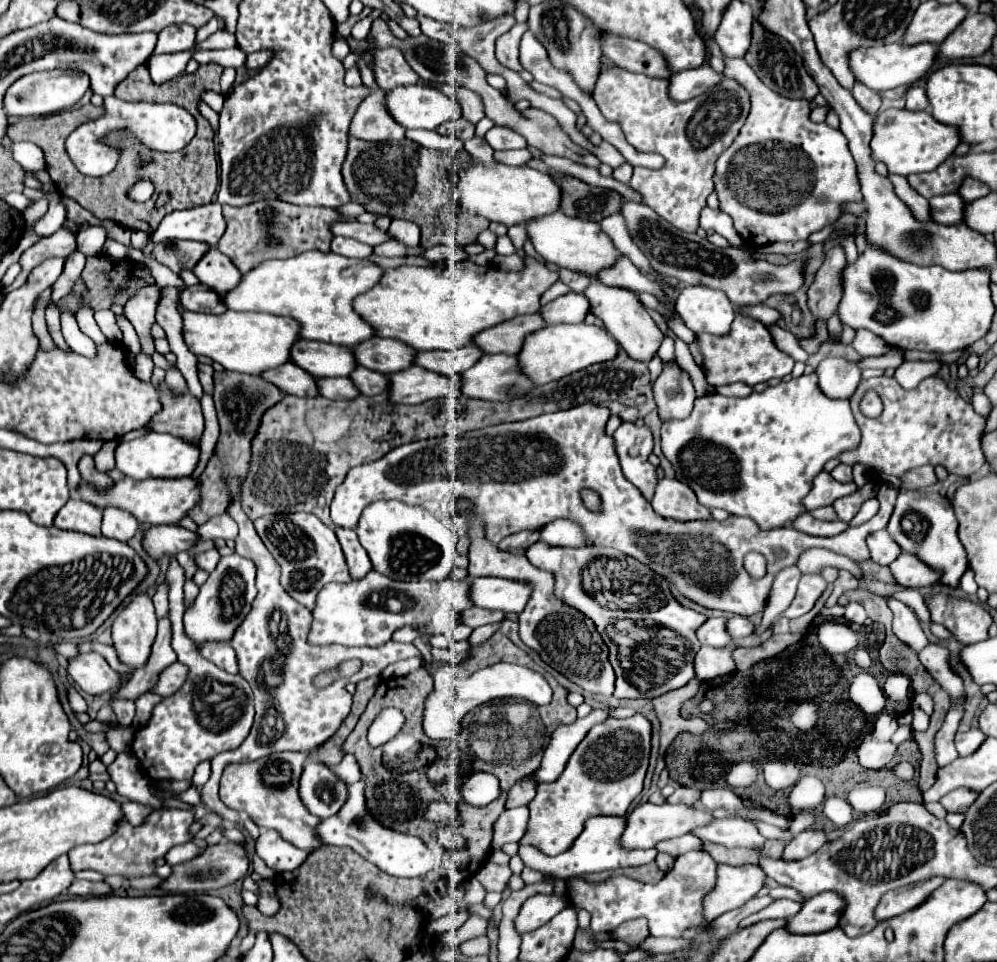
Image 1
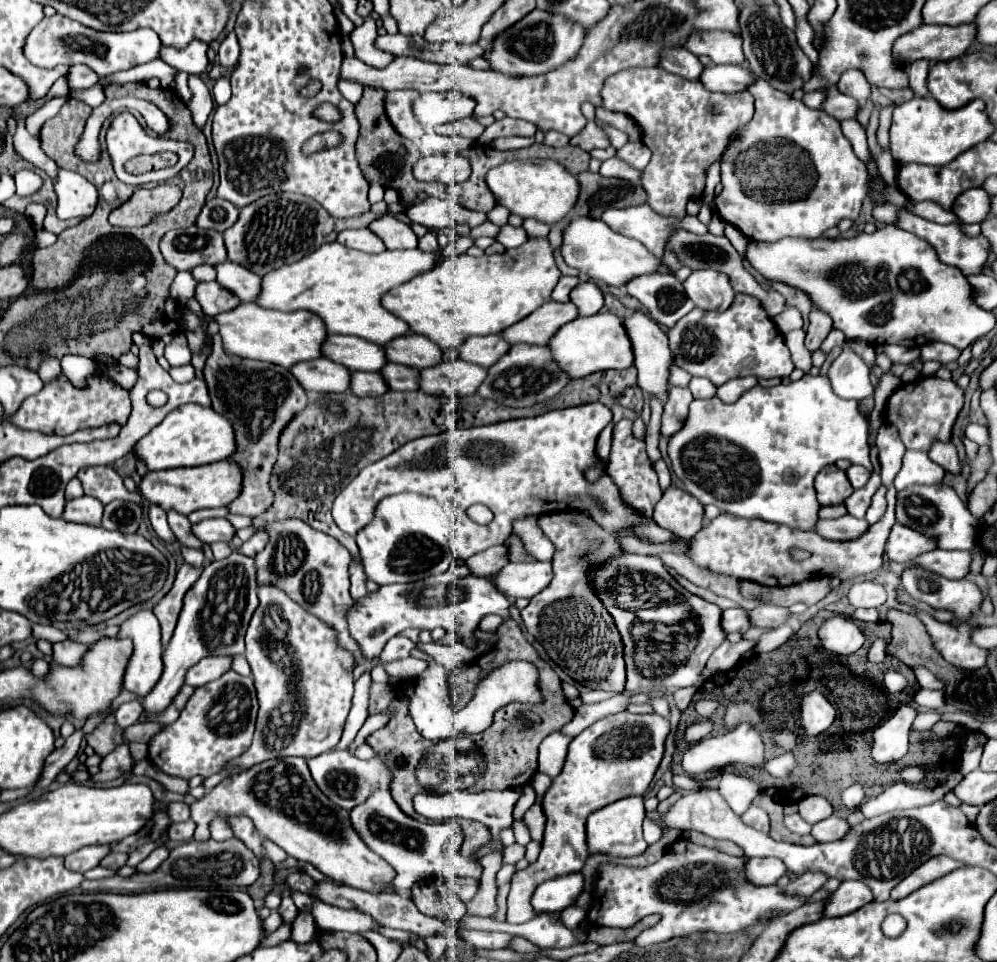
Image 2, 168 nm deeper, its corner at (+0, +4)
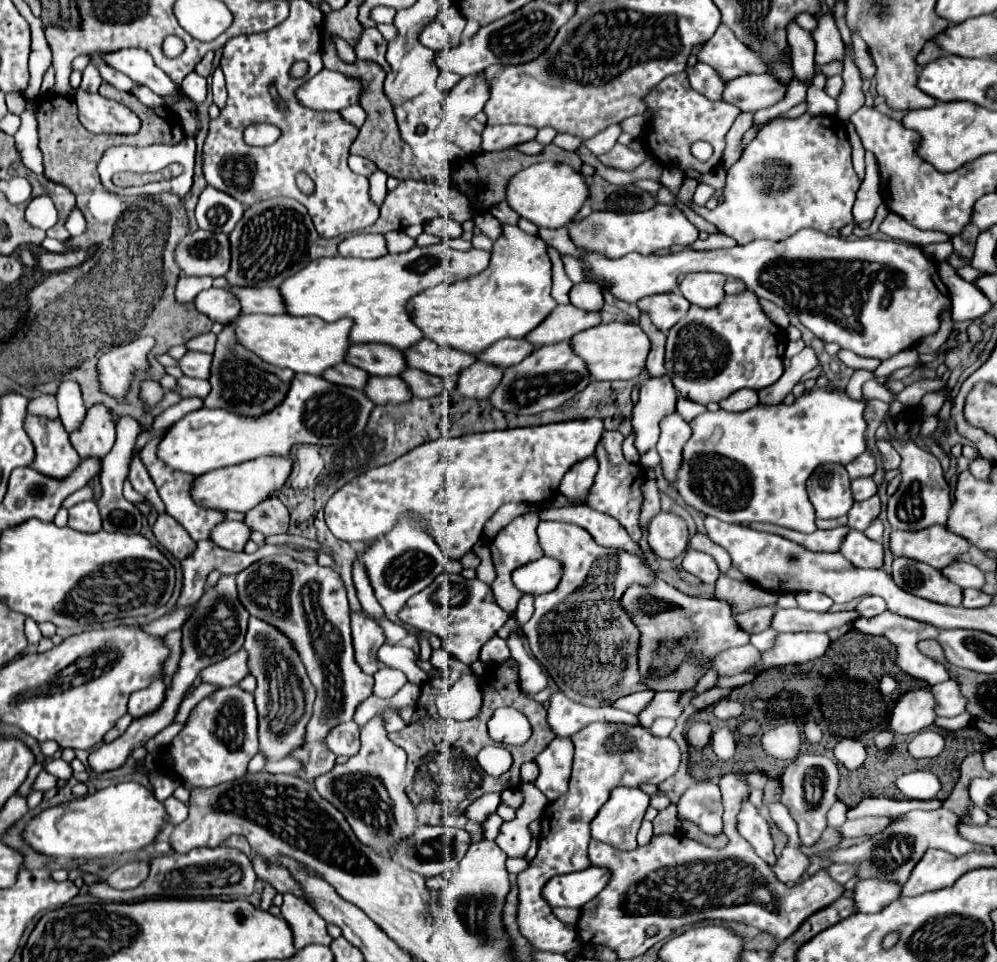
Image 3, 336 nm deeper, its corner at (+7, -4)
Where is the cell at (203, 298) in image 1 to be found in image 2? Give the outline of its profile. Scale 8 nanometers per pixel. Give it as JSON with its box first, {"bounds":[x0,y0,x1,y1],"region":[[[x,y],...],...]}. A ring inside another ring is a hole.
{"bounds":[196,282,240,318],"region":[[[200,282],[196,288],[196,300],[200,302],[200,306],[208,318],[234,310],[240,304],[238,296],[230,294],[218,282]]]}

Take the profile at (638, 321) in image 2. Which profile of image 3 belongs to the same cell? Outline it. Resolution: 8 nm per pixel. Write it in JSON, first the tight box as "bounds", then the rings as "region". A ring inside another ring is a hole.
{"bounds":[633,374,677,454],"region":[[[641,374],[635,382],[639,384],[639,402],[633,408],[633,430],[635,430],[635,436],[637,436],[635,438],[635,446],[643,454],[643,452],[647,452],[649,448],[653,448],[657,444],[657,438],[659,438],[659,420],[665,414],[675,412],[677,392],[675,392],[675,388],[671,384],[671,378],[667,378],[667,376],[653,378],[653,376]]]}

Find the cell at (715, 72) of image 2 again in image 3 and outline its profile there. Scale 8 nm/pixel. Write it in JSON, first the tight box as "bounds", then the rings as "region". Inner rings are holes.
{"bounds":[723,74,785,112],"region":[[[747,74],[725,82],[723,100],[735,104],[743,112],[745,110],[755,112],[779,102],[783,98],[783,92],[785,86],[779,86],[779,82],[773,76]]]}

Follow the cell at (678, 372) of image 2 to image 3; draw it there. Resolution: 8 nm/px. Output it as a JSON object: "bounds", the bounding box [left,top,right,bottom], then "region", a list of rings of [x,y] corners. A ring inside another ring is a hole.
{"bounds":[677,396,707,422],"region":[[[683,396],[677,398],[677,412],[679,412],[679,414],[683,416],[683,420],[687,420],[687,422],[691,422],[695,416],[703,414],[705,410],[707,410],[705,406],[701,406],[701,404],[697,404],[697,402],[689,400],[689,398],[683,398]]]}

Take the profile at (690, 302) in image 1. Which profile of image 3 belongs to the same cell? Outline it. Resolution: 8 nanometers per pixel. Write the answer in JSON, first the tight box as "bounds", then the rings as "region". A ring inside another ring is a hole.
{"bounds":[679,272,725,308],"region":[[[697,272],[697,274],[687,274],[679,284],[679,290],[691,304],[697,304],[701,308],[715,308],[725,298],[723,284],[725,284],[723,274]]]}

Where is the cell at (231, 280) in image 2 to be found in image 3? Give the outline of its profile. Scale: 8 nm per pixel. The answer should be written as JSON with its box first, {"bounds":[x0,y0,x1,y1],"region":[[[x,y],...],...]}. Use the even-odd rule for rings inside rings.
{"bounds":[227,286,283,314],"region":[[[227,286],[237,296],[243,314],[283,314],[283,300],[277,288],[239,288]]]}

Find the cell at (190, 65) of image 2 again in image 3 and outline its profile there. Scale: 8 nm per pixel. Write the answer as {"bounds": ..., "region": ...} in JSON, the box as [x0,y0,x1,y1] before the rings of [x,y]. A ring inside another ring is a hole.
{"bounds":[181,72,207,104],"region":[[[191,72],[191,74],[185,76],[185,80],[183,80],[183,84],[181,84],[181,90],[183,90],[183,94],[187,94],[195,104],[199,104],[199,102],[203,102],[205,96],[207,96],[207,82],[205,82],[203,76]]]}

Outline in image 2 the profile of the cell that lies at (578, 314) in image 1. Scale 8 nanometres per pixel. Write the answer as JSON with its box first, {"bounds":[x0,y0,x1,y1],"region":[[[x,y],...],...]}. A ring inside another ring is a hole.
{"bounds":[570,282,604,316],"region":[[[580,282],[570,298],[578,306],[580,316],[592,316],[604,306],[604,292],[596,282]]]}

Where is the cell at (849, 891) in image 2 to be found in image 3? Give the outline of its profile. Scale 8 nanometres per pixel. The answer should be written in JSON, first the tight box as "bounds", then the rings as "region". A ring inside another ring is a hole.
{"bounds":[853,880,899,912],"region":[[[861,880],[855,884],[853,890],[853,902],[855,912],[879,912],[885,908],[891,900],[899,898],[899,888],[895,884],[881,884],[879,880]]]}

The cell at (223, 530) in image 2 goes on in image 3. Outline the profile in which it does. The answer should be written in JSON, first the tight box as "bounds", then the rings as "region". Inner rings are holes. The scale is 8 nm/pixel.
{"bounds":[211,522,249,550],"region":[[[221,522],[211,530],[211,542],[215,542],[219,548],[227,550],[243,550],[245,542],[249,540],[249,528],[243,522]]]}

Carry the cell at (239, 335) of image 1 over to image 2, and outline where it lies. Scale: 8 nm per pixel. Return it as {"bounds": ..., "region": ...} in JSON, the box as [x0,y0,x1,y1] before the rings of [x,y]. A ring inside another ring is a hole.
{"bounds":[214,302,328,368],"region":[[[242,302],[238,308],[230,312],[222,312],[214,316],[220,324],[220,336],[224,340],[224,348],[230,354],[242,358],[254,358],[270,364],[278,364],[284,368],[292,368],[298,362],[314,360],[322,356],[322,340],[326,338],[328,330],[322,324],[322,318],[310,310],[296,310],[296,312],[280,312],[280,310],[266,310],[258,304]]]}

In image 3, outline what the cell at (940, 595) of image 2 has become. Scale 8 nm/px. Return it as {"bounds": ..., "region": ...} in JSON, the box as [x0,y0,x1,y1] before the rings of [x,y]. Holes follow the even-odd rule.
{"bounds":[893,560,963,606],"region":[[[893,560],[893,580],[899,588],[919,598],[947,604],[947,606],[961,606],[963,590],[957,584],[951,584],[947,578],[941,576],[939,570],[919,564],[915,560]]]}

